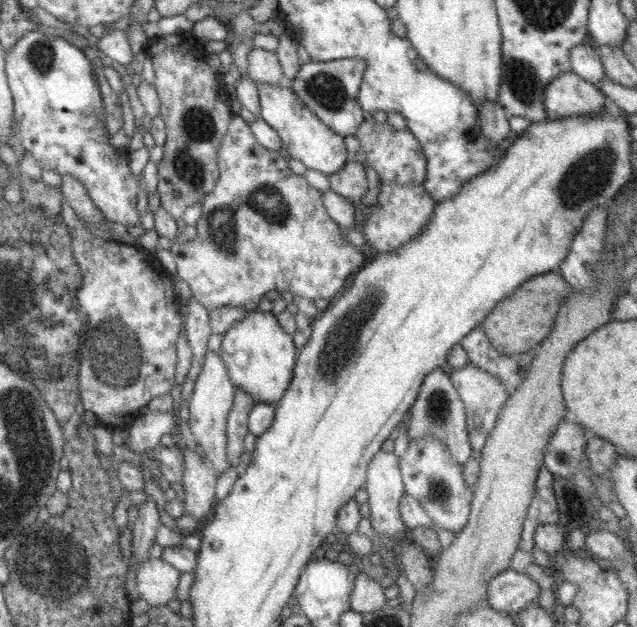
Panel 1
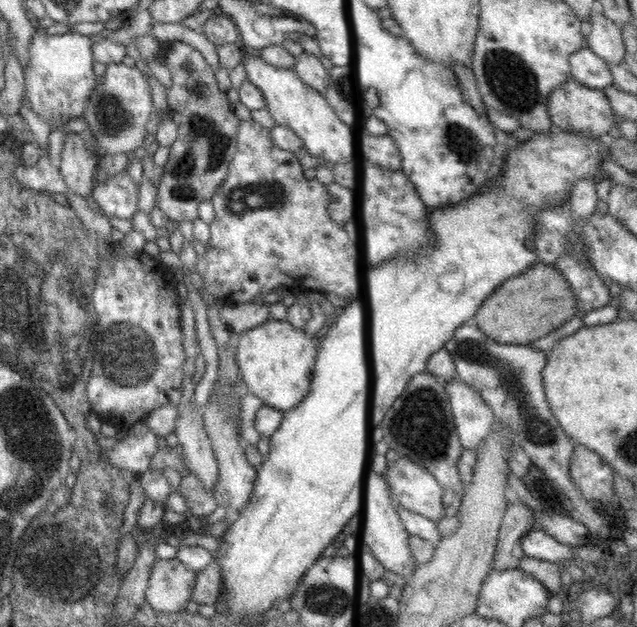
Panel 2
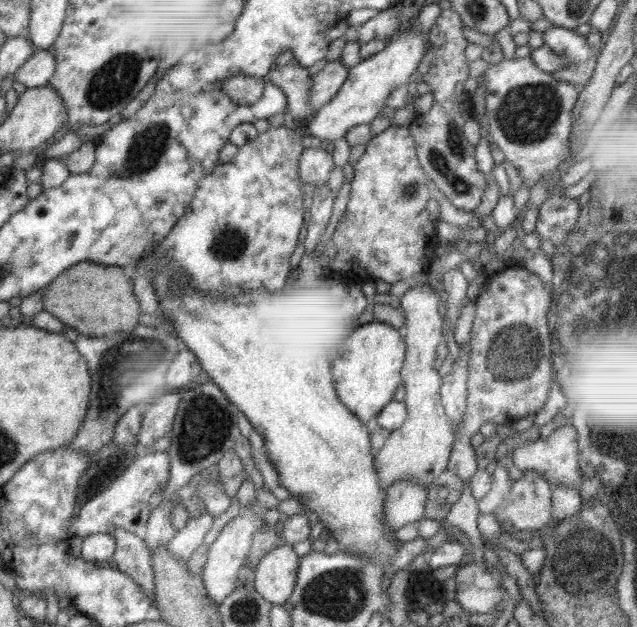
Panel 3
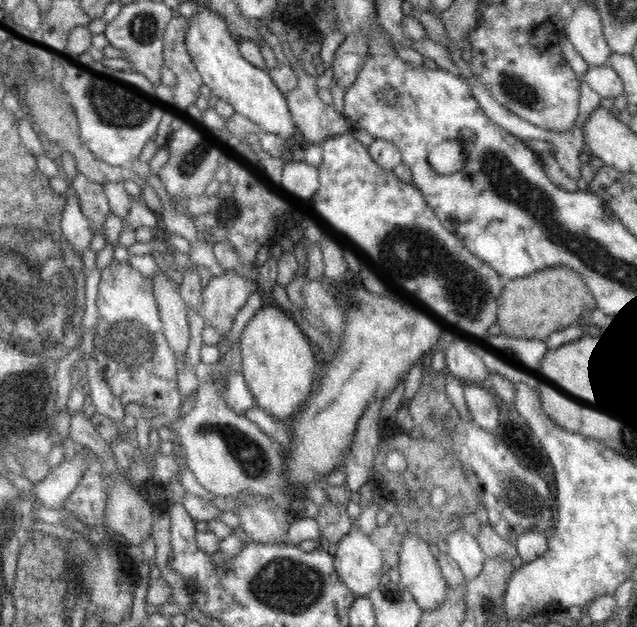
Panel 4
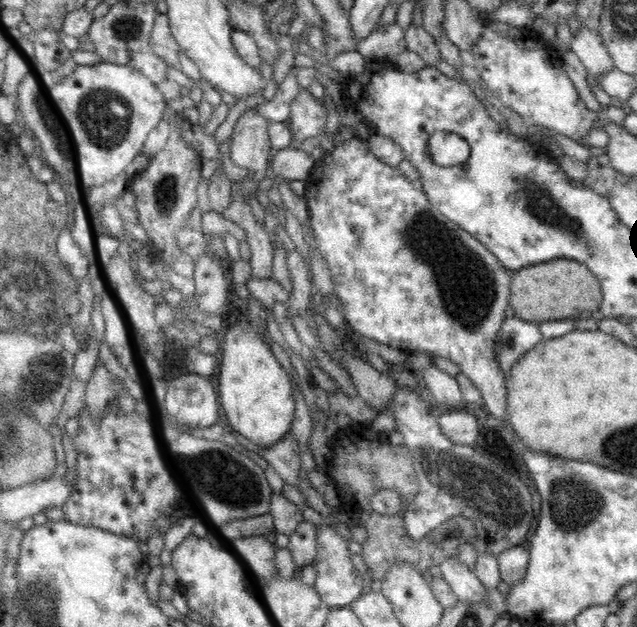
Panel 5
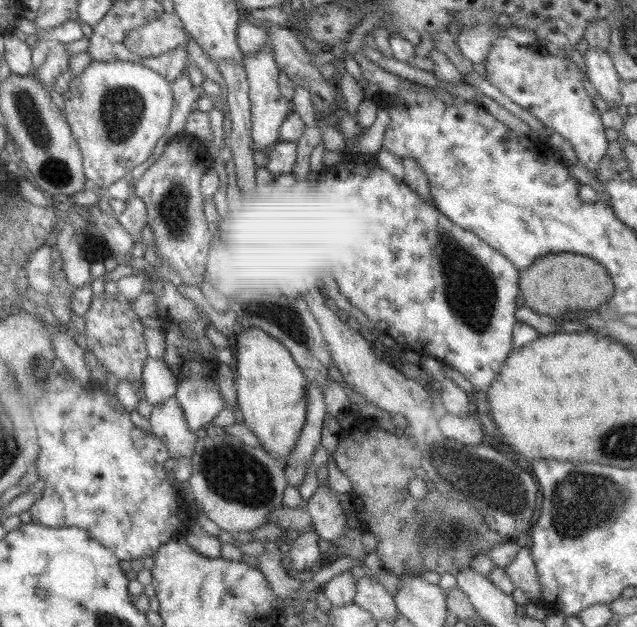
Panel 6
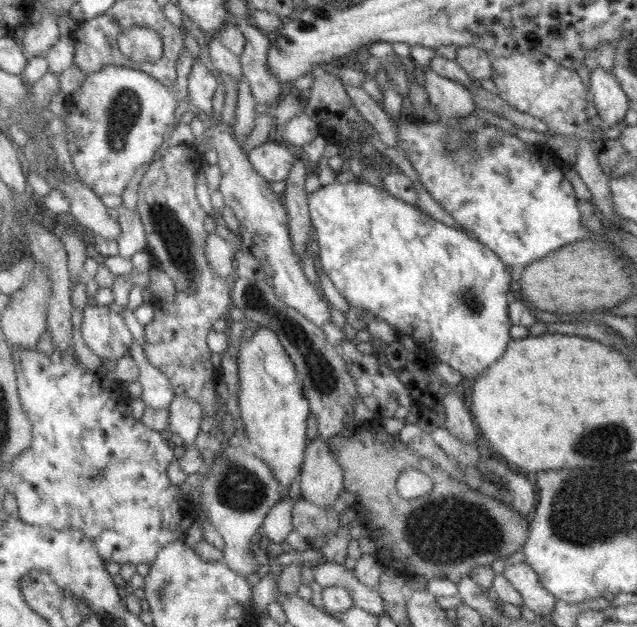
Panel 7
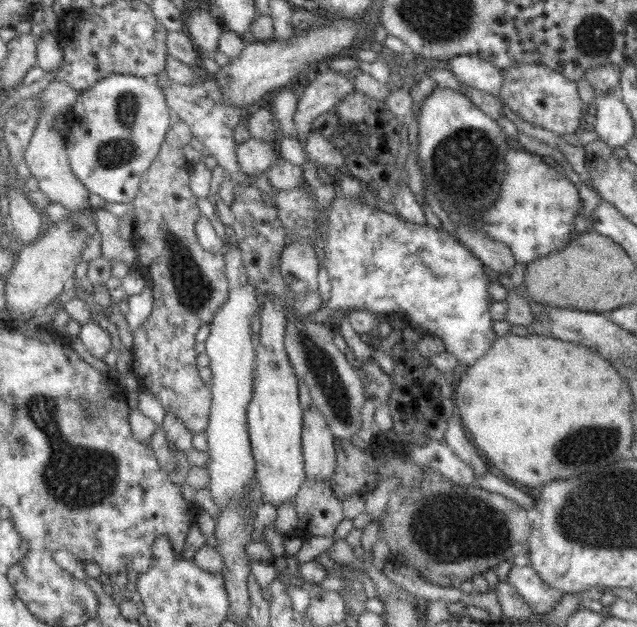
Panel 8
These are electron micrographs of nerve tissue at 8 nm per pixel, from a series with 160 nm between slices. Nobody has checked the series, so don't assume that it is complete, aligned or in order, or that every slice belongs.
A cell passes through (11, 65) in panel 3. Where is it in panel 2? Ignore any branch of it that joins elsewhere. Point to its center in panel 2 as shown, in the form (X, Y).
(605, 41)

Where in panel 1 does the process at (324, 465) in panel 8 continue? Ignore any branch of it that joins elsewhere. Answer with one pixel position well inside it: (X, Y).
(367, 596)

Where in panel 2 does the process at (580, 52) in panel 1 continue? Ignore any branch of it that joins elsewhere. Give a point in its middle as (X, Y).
(587, 70)

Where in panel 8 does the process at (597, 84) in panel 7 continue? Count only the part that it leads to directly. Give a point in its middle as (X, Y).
(614, 125)

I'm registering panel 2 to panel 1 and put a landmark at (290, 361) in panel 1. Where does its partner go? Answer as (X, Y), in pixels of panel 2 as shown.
(305, 361)

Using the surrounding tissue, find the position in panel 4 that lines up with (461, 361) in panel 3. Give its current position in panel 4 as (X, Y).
(181, 351)

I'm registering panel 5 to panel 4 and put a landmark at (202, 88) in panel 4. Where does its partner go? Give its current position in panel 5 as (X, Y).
(198, 79)

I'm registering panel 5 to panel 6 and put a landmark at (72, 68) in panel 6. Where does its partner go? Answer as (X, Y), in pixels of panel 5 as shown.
(59, 74)

